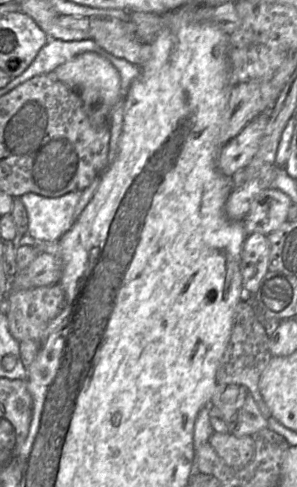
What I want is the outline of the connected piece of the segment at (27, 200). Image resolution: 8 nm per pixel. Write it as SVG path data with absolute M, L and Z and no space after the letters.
M81 192L57 198L27 193L20 197L28 213L27 234L38 243L55 244L73 225L73 214Z

